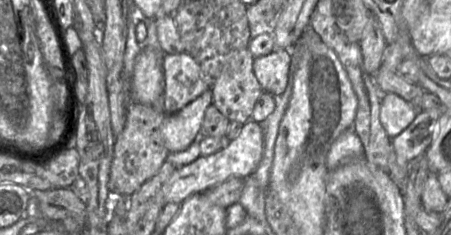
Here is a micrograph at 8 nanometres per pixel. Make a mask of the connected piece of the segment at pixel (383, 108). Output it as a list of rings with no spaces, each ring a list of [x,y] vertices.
[[[382,94],[379,118],[391,139],[403,132],[416,116],[413,107],[397,94]]]

